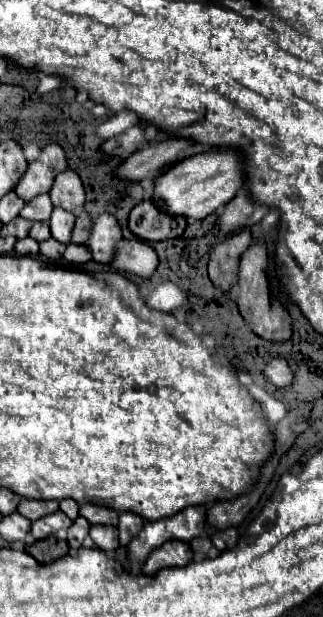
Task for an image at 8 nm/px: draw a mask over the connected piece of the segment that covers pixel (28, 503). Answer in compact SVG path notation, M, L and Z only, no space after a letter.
M24 497L20 501L18 513L22 513L24 517L28 517L30 521L36 521L48 513L54 513L58 509L58 501L38 501L38 499L28 499Z

